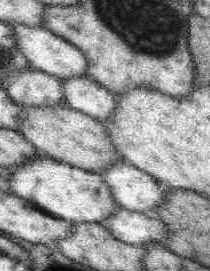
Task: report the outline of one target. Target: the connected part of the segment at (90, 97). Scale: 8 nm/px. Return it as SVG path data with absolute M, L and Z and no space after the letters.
M70 77L62 79L61 82L66 103L74 110L100 122L104 122L104 119L112 115L112 111L116 111L117 96L93 78Z

